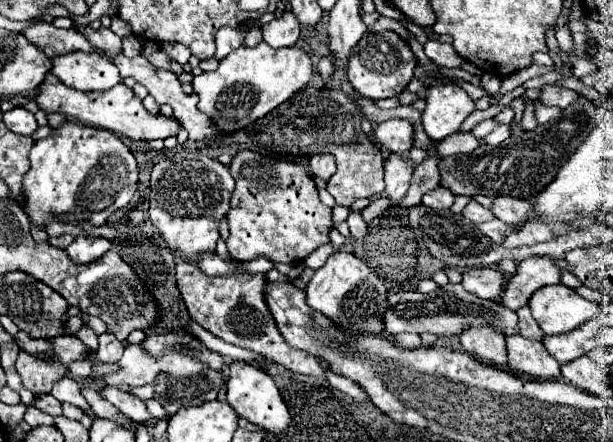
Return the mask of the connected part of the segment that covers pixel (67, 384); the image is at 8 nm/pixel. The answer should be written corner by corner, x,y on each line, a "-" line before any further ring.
62,377
60,381
54,383
52,395
54,395
56,399
60,399
60,401
68,401
68,403
80,407
86,415
92,415
90,405
86,403
86,399
84,399
82,393
80,393
80,383
78,383
78,381
74,381
74,379
70,379
70,377

